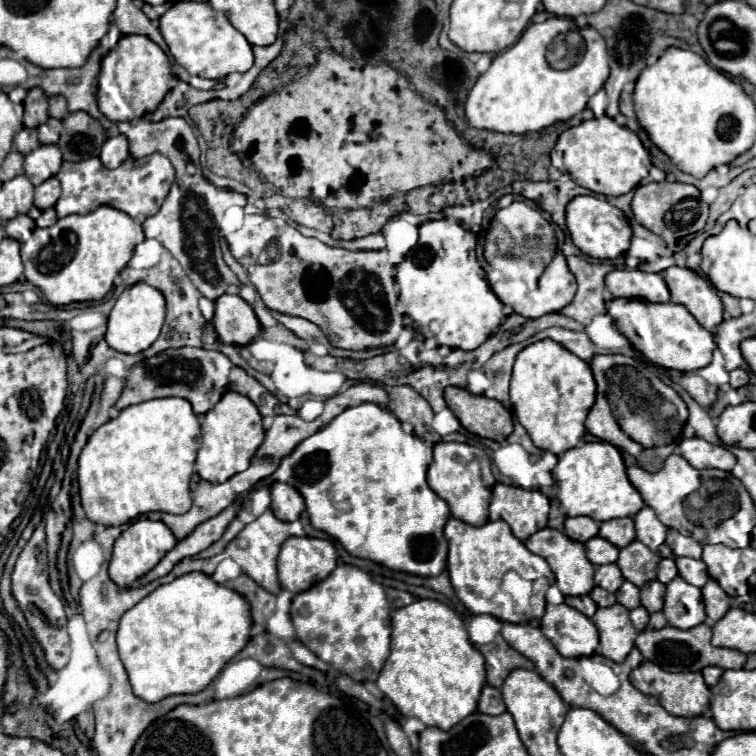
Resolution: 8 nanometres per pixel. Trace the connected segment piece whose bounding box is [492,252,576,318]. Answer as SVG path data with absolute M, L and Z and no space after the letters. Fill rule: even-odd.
M558 252L556 258L546 266L544 274L542 274L540 280L538 280L538 288L536 288L534 292L520 290L520 288L510 290L510 288L506 288L504 284L494 284L492 290L496 292L496 296L498 296L504 304L512 306L516 314L526 316L526 318L540 318L540 316L550 314L550 312L560 312L566 304L572 302L572 298L574 298L574 294L576 294L576 280L574 280L574 276L572 276L572 272L570 272L570 268L568 268L568 264L566 264L564 254Z

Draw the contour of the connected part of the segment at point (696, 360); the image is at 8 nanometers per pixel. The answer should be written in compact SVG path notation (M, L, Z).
M618 298L608 302L608 314L614 318L618 330L630 340L630 344L656 366L680 372L694 372L712 362L712 352L716 348L712 332L702 328L698 320L680 304L652 304L642 300Z

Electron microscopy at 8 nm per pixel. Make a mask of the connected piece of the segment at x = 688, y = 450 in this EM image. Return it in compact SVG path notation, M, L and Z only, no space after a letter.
M684 438L680 442L680 454L694 466L694 468L718 468L730 472L736 464L736 456L718 444L710 444L702 438Z

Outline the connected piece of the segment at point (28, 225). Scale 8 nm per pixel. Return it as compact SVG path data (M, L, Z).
M20 214L20 216L6 222L6 236L14 238L18 242L26 242L26 240L30 240L34 228L36 228L34 220L28 218L26 214Z

